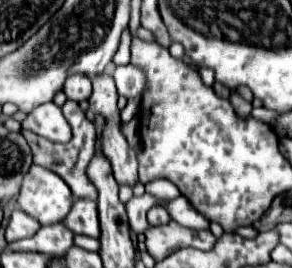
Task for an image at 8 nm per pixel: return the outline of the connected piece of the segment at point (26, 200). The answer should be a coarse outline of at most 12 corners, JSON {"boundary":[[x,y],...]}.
{"boundary":[[32,165],[18,205],[40,225],[60,223],[72,191]]}

